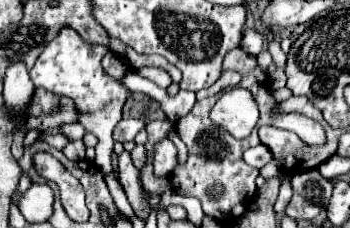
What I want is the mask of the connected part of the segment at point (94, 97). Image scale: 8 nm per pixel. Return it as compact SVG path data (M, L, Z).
M63 28L55 40L51 40L45 50L35 60L35 66L31 68L31 80L35 86L41 86L49 92L55 92L59 96L69 96L77 110L79 110L79 122L85 126L87 132L93 132L97 136L97 156L95 164L101 168L103 174L113 172L113 138L111 132L115 124L121 120L121 108L127 100L127 90L119 86L113 78L109 78L103 68L101 60L107 54L107 48L85 44L71 28Z

